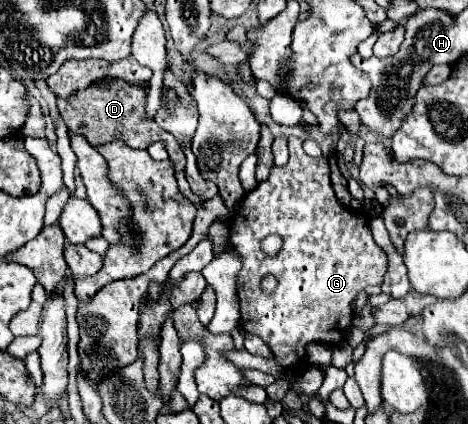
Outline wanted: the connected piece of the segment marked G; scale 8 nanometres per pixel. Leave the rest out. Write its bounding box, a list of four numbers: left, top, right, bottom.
[229,136,389,370]

